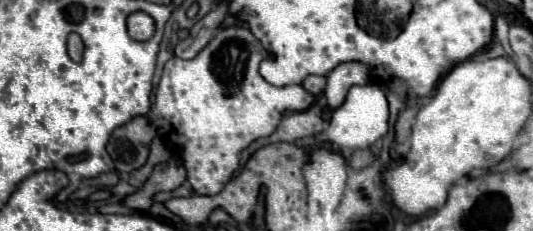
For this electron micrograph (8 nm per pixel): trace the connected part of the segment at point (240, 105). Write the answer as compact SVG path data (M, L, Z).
M243 26L221 30L193 60L171 58L161 74L153 114L165 118L173 130L173 146L179 152L179 160L187 170L187 182L199 196L215 196L229 182L233 172L239 168L239 154L255 138L271 136L285 112L301 112L313 104L313 96L303 86L271 86L259 74L259 62L265 58L261 42Z

